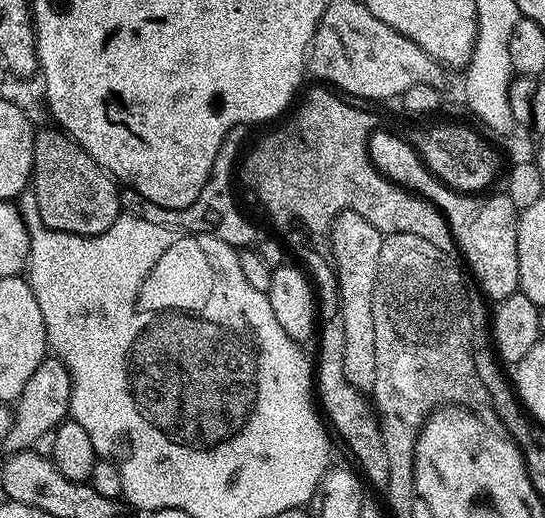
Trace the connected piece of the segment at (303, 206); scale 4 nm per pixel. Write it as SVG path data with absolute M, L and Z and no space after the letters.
M314 86L318 87L312 88L303 97L293 119L288 120L283 127L276 128L271 135L264 136L251 149L250 156L248 151L244 159L246 179L250 182L251 189L258 194L258 199L274 222L275 229L281 233L276 232L281 240L288 247L290 245L300 259L308 257L308 249L320 247L320 232L325 231L325 223L331 218L331 214L341 208L354 208L354 211L366 215L366 219L374 220L378 227L385 228L385 232L410 231L413 236L424 237L424 241L436 245L436 249L442 252L455 253L454 234L451 233L442 210L427 199L405 191L375 169L368 153L368 141L378 125L373 113L346 100L327 86Z

